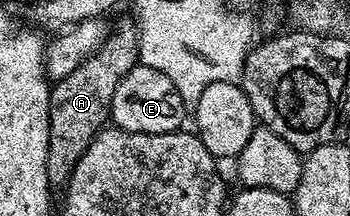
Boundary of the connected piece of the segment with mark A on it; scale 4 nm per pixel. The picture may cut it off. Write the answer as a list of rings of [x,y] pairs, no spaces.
[[[131,18],[124,19],[120,24],[115,24],[114,29],[109,30],[108,37],[104,44],[90,56],[74,73],[70,73],[64,79],[55,80],[51,88],[50,97],[50,141],[48,142],[48,156],[46,157],[46,173],[48,174],[49,184],[53,188],[60,189],[67,184],[70,173],[82,157],[82,153],[88,147],[92,138],[101,131],[109,122],[112,114],[112,102],[114,101],[114,89],[118,89],[118,81],[130,73],[130,69],[137,66],[139,60],[139,34],[137,24]]]

